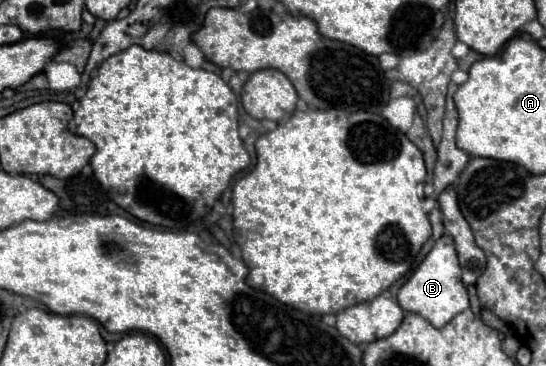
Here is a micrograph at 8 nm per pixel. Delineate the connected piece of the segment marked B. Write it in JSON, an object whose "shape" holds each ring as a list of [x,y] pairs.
{"shape":[[[442,236],[430,254],[422,260],[422,264],[414,270],[408,282],[398,290],[398,304],[406,312],[416,312],[424,316],[434,328],[442,328],[448,324],[456,314],[464,312],[468,304],[468,292],[462,284],[462,272],[458,266],[458,256],[454,250],[454,240],[450,236]]]}

